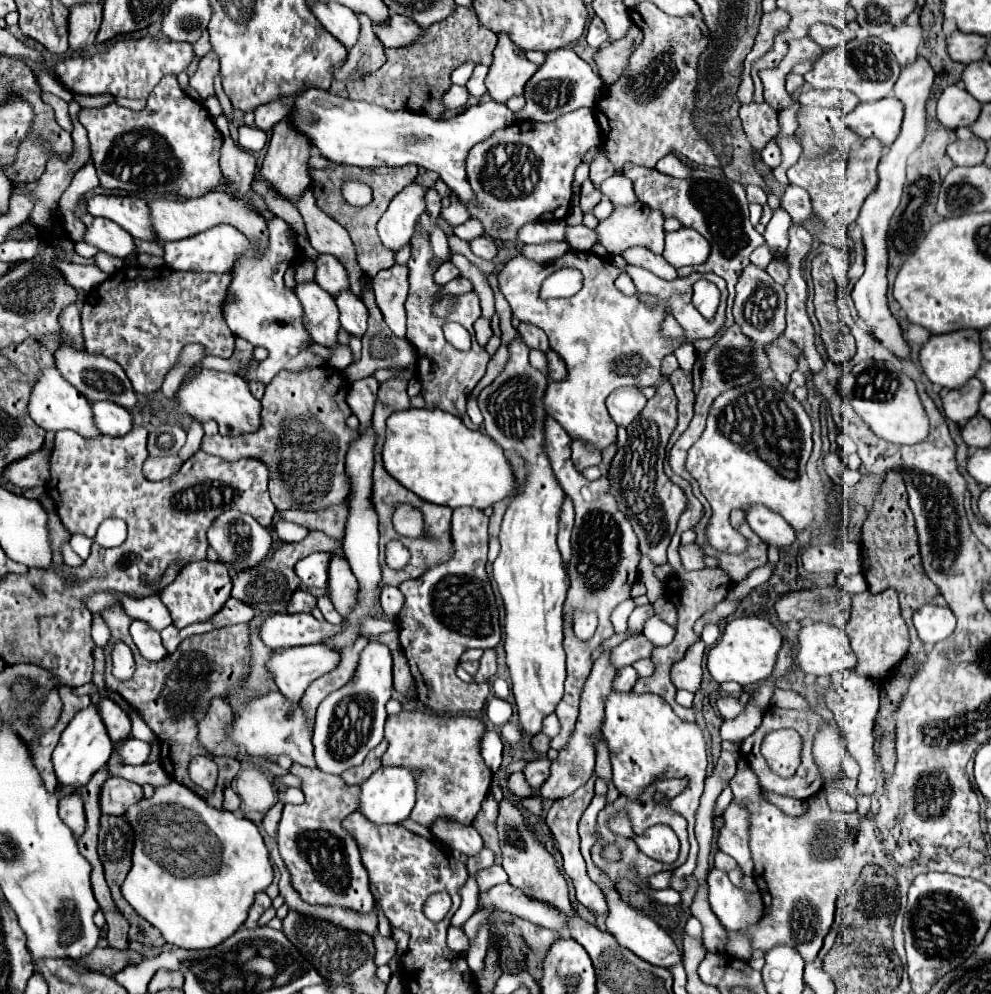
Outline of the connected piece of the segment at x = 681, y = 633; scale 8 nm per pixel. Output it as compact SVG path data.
M666 459L664 463L667 463L664 464L665 474L669 474L669 478L671 478L675 484L679 484L681 490L683 490L685 496L687 496L687 508L685 508L685 512L683 512L681 518L679 518L677 530L675 530L675 534L673 534L673 538L671 538L671 544L669 544L669 550L667 550L669 564L671 564L673 570L675 570L675 576L667 582L667 598L675 604L677 614L679 614L679 620L677 620L677 634L675 634L675 640L673 640L671 644L667 644L667 646L655 648L655 654L651 656L651 660L655 662L655 672L653 672L653 676L649 676L649 678L639 678L637 684L633 686L633 690L635 690L635 692L651 692L651 694L657 694L657 696L665 698L665 700L671 704L671 708L673 708L683 720L693 722L693 710L691 710L691 708L683 708L683 706L679 706L679 704L675 702L675 692L677 692L677 688L673 686L673 682L671 682L671 678L669 678L669 672L671 672L671 666L673 666L675 662L679 662L679 660L685 656L687 648L697 640L697 636L695 636L695 632L693 632L693 624L695 624L705 612L713 610L713 608L727 596L727 590L729 590L729 586L731 586L731 580L727 580L727 574L723 574L723 570L719 570L719 568L703 568L703 570L697 570L697 572L685 572L685 570L683 570L681 558L679 558L679 538L681 538L683 528L689 528L689 524L697 524L697 522L701 520L701 516L703 516L703 506L701 506L701 502L691 494L689 482L685 482L681 476L677 476L677 474L671 470L668 459Z

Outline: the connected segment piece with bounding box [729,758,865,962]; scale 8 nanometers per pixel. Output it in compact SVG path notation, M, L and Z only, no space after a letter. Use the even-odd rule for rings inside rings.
M741 758L737 762L737 774L731 778L729 784L733 790L733 798L751 810L749 846L751 846L751 854L753 854L753 862L755 862L753 876L755 876L755 882L757 882L763 902L765 902L765 916L761 918L761 922L755 928L751 928L753 944L757 944L757 948L763 952L767 952L771 946L777 946L777 944L789 944L799 950L799 954L803 956L805 962L811 962L817 956L817 952L821 950L823 938L827 936L829 928L835 922L835 902L839 896L841 880L843 880L845 872L849 872L849 868L851 868L853 844L855 844L857 832L861 828L861 822L865 818L857 812L845 814L845 812L831 810L823 790L809 798L809 810L803 816L799 816L799 818L789 816L783 810L779 810L777 806L773 806L761 798L761 790L759 790L757 778L755 778L755 772L747 766L745 758Z

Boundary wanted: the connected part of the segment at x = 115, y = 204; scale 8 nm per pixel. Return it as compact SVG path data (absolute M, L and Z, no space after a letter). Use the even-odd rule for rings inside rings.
M95 194L87 198L87 212L91 216L109 218L127 230L133 238L153 240L151 224L147 218L147 204L137 196L105 196Z

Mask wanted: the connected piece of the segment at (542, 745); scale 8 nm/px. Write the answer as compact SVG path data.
M537 734L537 736L533 736L533 740L531 740L531 748L533 748L537 754L545 754L545 752L551 748L549 742L551 742L549 736L545 736L545 734Z

